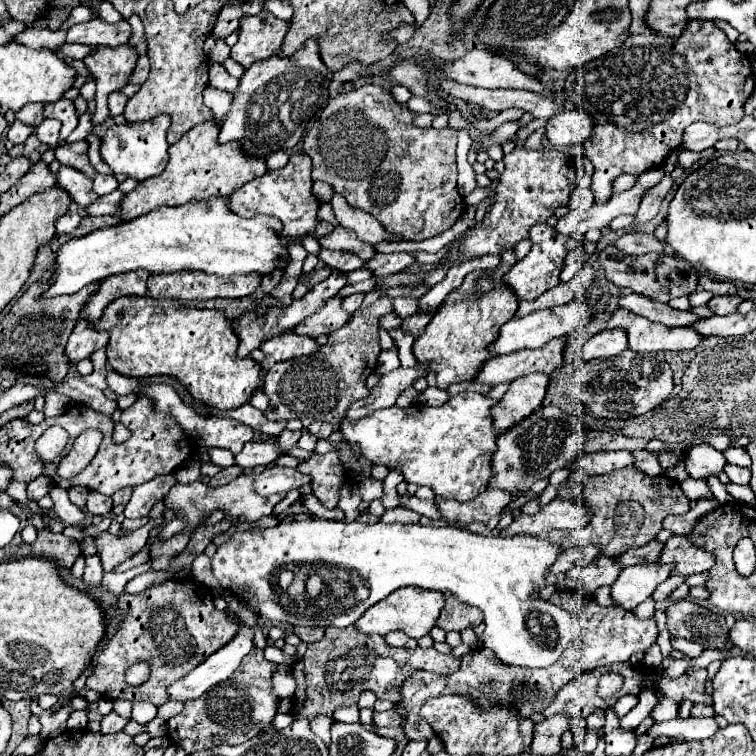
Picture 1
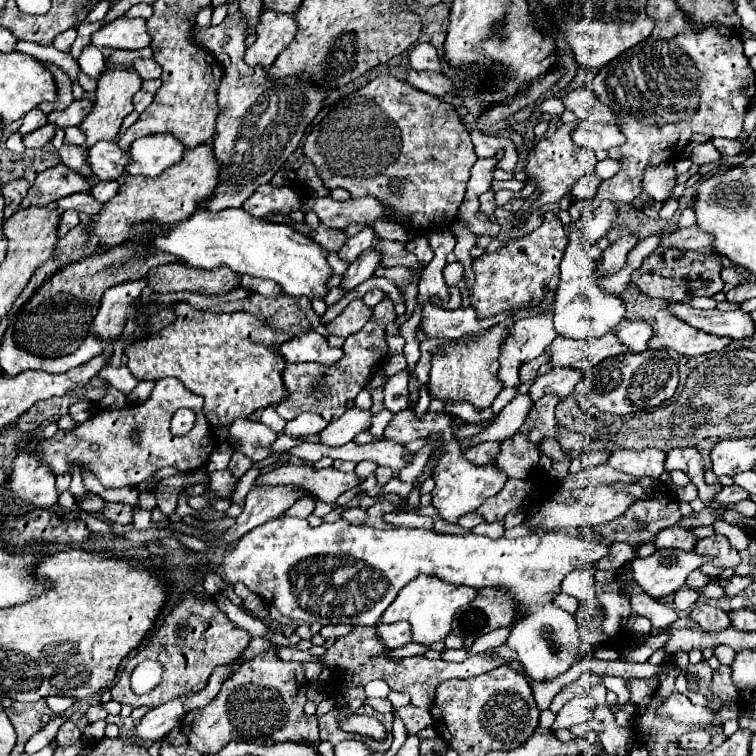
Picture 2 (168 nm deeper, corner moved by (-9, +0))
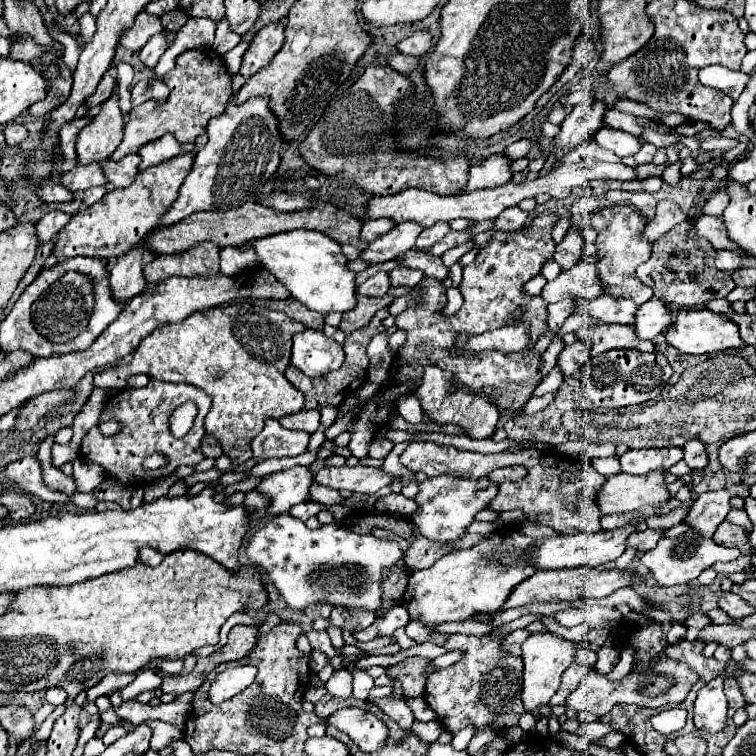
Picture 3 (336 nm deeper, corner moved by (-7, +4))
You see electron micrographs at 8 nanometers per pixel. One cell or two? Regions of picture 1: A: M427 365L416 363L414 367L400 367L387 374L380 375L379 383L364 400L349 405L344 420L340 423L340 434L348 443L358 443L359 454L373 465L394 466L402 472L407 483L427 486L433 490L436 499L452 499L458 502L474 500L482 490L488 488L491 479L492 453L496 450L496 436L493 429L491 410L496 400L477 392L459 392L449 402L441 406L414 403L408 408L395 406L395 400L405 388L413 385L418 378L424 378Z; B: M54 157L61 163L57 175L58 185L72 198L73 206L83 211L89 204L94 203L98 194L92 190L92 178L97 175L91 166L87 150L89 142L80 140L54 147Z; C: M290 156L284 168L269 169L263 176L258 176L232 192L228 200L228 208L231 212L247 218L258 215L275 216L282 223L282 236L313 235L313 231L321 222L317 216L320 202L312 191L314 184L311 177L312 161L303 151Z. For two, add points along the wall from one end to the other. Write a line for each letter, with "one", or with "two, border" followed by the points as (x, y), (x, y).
A: two, border (394, 405), (372, 411), (353, 422), (349, 419), (344, 419)
B: two, border (61, 165), (66, 164), (91, 178)
C: one

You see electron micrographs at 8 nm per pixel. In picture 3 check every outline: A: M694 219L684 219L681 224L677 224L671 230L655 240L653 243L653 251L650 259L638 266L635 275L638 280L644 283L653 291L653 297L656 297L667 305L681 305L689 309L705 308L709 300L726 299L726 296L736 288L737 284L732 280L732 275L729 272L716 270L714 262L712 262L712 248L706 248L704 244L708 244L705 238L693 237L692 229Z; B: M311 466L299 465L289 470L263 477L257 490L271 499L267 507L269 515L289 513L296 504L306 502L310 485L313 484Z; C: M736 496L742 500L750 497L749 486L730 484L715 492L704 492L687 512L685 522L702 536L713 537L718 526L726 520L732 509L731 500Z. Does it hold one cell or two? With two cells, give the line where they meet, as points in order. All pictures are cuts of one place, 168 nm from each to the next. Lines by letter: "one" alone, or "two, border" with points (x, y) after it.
A: one
B: one
C: one

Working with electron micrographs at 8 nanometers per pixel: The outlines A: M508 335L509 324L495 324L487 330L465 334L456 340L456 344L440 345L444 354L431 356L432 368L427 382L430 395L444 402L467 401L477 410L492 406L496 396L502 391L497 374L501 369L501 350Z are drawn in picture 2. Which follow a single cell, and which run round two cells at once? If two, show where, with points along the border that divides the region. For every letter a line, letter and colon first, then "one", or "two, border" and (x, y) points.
A: one

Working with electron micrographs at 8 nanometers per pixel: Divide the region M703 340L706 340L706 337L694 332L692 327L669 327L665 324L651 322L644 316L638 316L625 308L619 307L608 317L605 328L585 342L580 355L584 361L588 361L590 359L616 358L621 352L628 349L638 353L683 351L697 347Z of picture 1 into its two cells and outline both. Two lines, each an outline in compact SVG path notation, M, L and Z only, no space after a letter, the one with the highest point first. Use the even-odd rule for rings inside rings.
M619 307L608 317L606 329L624 328L628 337L628 349L638 353L666 353L683 351L697 347L706 340L692 330L692 327L669 327L651 322Z
M604 328L585 342L580 355L584 361L611 359L625 350L628 350L628 337L624 328Z

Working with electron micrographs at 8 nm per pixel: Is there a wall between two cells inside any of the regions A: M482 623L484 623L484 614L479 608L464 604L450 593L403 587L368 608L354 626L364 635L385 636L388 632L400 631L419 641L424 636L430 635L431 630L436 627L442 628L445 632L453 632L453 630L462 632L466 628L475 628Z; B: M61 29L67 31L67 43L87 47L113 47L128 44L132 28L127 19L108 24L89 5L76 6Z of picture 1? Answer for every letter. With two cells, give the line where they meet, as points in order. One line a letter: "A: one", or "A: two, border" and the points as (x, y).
A: two, border (444, 593), (445, 602), (435, 621), (436, 626)
B: two, border (98, 17), (74, 23), (67, 30)

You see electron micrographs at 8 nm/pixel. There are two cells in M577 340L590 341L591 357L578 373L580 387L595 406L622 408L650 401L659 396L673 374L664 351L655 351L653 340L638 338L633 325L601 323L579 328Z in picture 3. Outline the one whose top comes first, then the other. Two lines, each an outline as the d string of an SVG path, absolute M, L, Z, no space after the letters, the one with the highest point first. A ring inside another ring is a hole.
M601 323L595 326L579 328L576 332L577 340L590 341L591 356L615 349L633 349L640 352L655 352L653 340L638 338L633 325Z
M615 349L599 356L591 356L578 373L580 387L595 406L622 408L650 401L659 396L673 370L664 351L640 352L633 349Z

